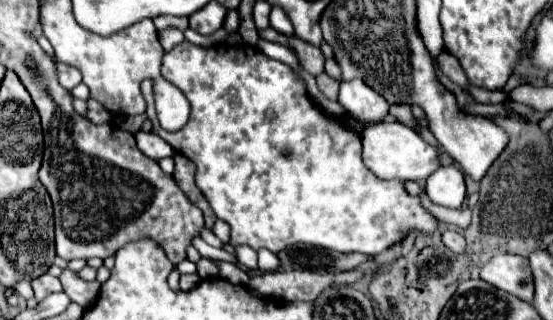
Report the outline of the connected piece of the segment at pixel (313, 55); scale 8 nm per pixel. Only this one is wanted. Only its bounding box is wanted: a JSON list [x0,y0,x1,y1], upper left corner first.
[261,28,323,76]

